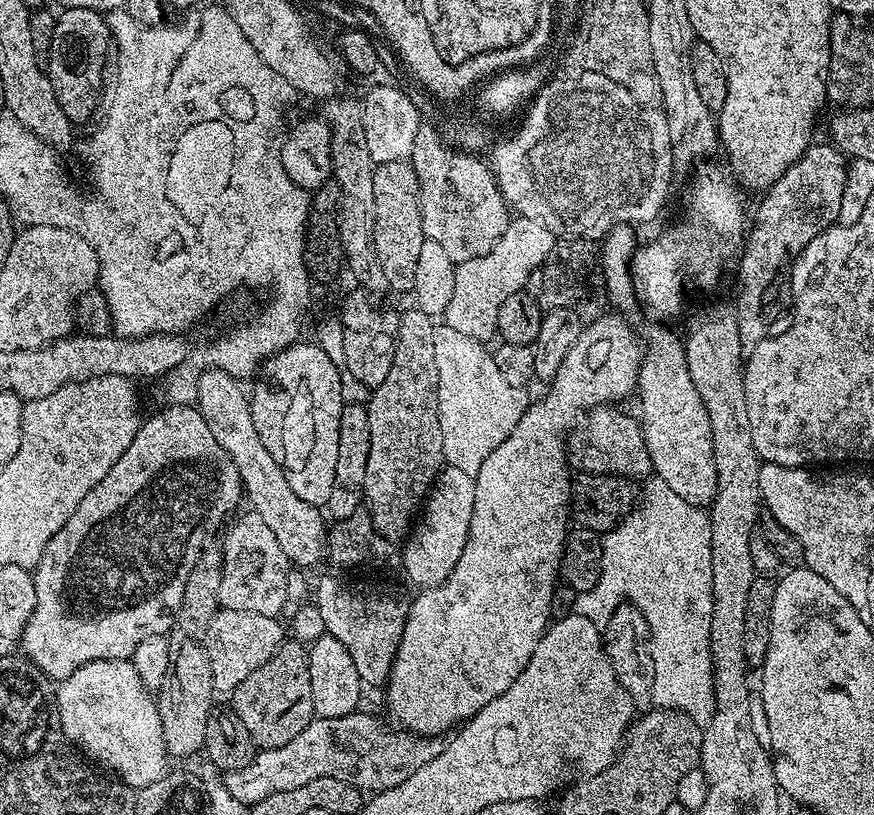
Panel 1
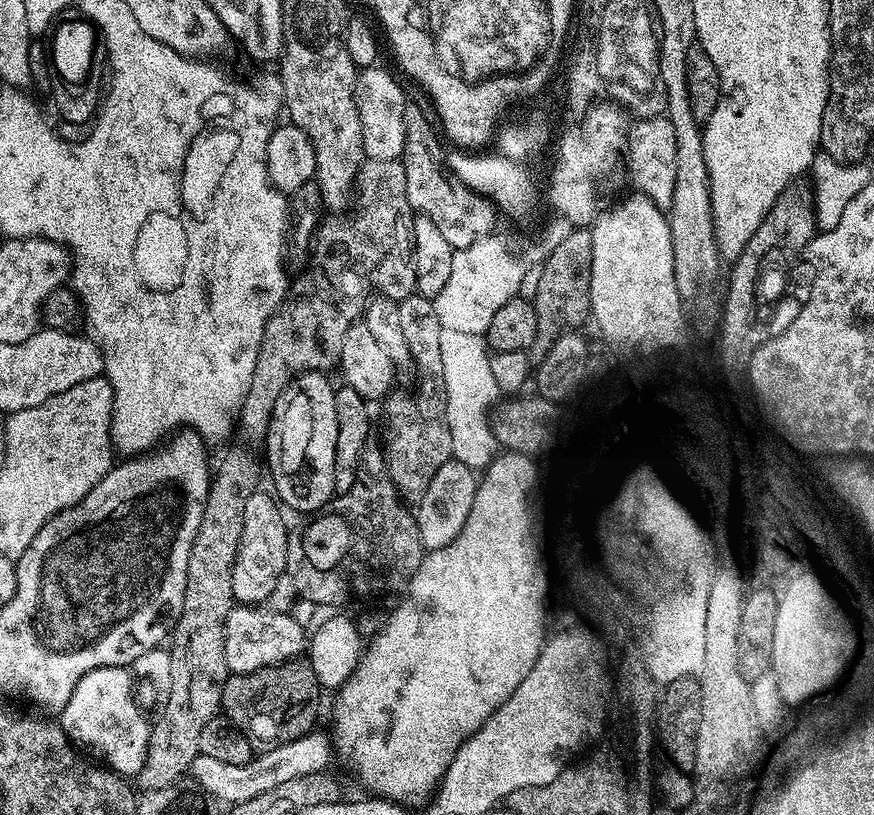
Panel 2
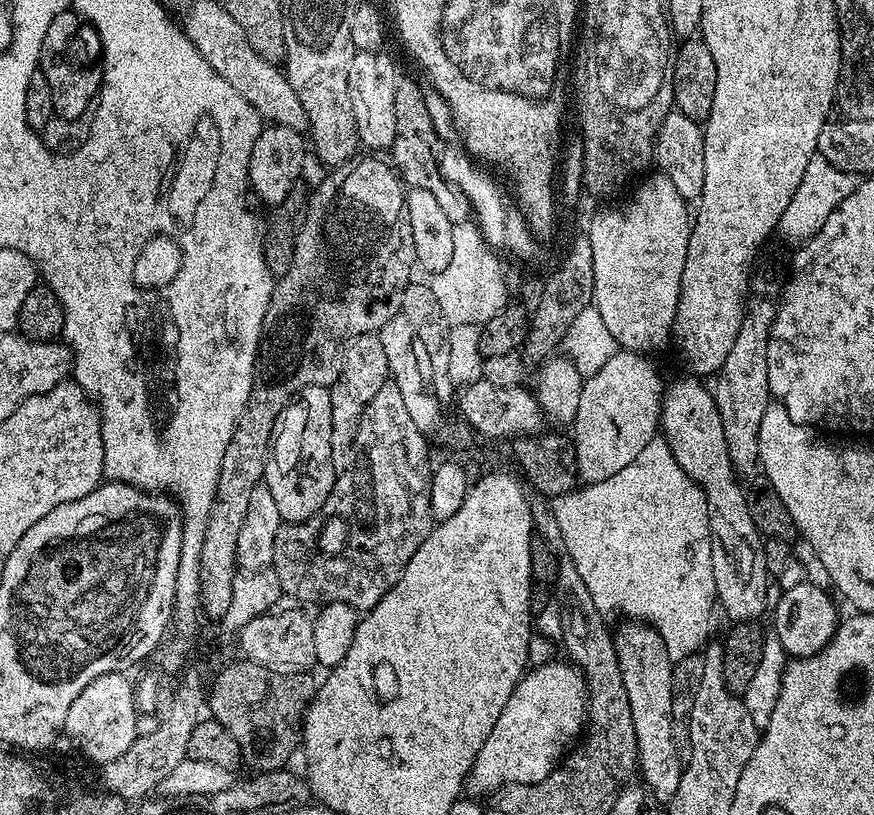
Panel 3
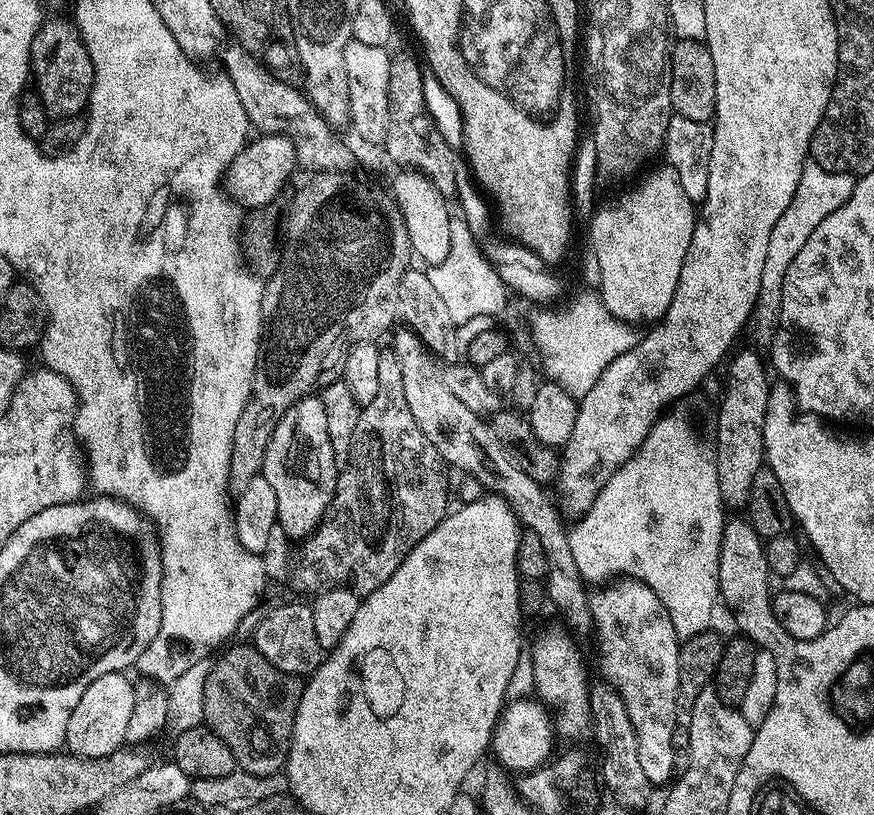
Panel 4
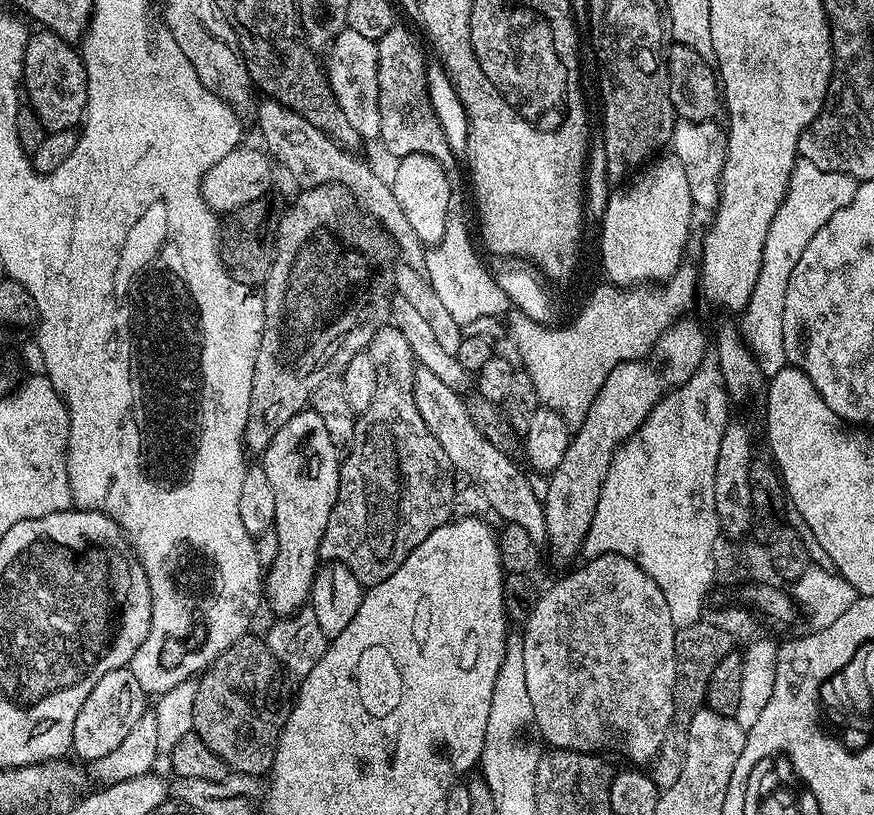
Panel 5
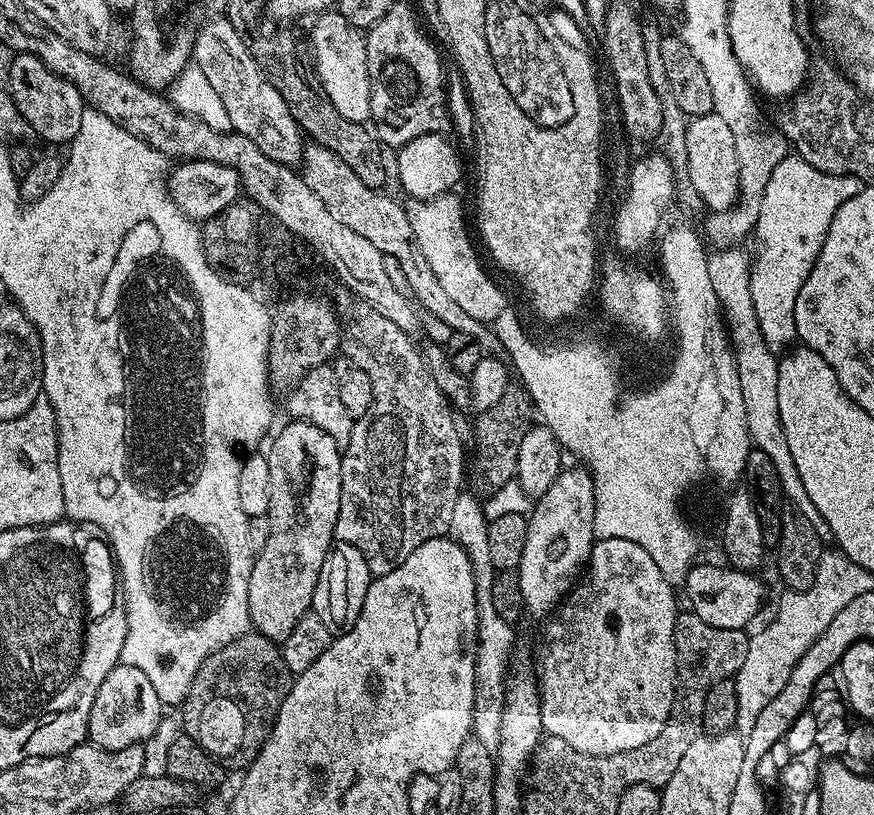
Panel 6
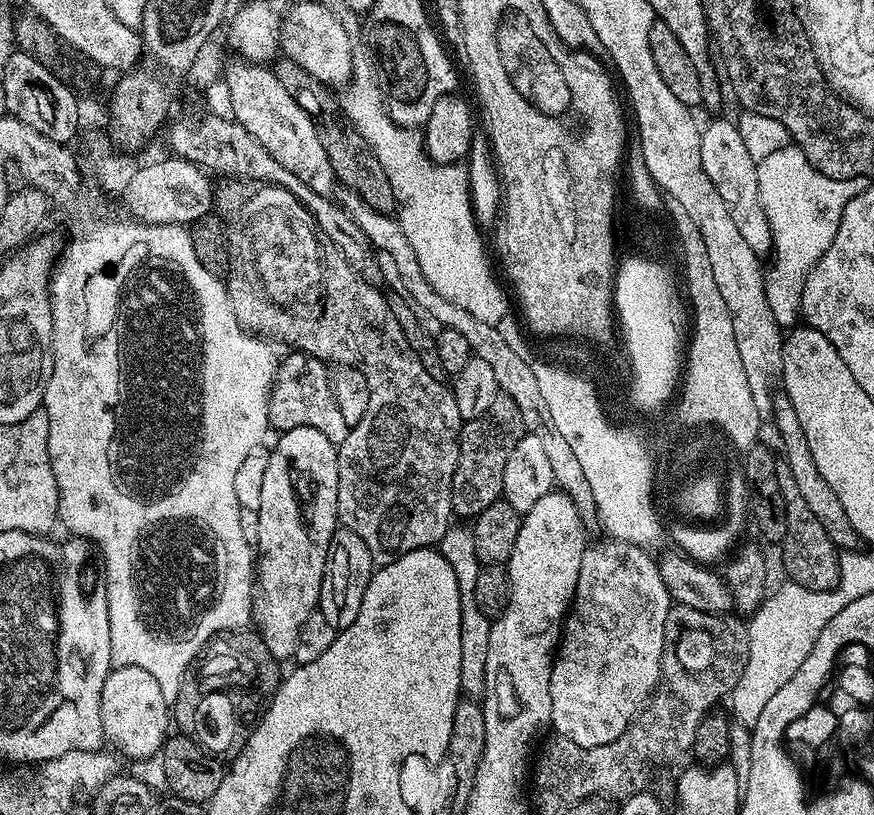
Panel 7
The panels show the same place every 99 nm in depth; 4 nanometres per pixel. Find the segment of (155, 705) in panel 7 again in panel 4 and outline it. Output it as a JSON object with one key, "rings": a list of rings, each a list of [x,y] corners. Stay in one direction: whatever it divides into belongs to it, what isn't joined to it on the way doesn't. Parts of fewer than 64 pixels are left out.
{"rings":[[[124,672],[102,674],[102,678],[94,678],[94,682],[86,686],[86,694],[78,698],[78,706],[74,706],[70,722],[66,722],[64,744],[71,755],[98,758],[118,750],[128,740],[136,690],[133,681],[126,677]]]}

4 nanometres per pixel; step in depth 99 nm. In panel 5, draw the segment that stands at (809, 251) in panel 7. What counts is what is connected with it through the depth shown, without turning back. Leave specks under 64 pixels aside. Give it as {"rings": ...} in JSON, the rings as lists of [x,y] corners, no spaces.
{"rings":[[[788,184],[786,194],[782,198],[782,206],[778,206],[778,214],[774,214],[774,222],[770,222],[770,234],[766,234],[766,246],[762,250],[762,270],[758,270],[758,282],[754,282],[754,294],[750,294],[750,302],[746,311],[739,317],[738,331],[746,342],[746,346],[754,354],[765,378],[778,374],[788,364],[786,346],[782,336],[783,315],[786,311],[786,286],[790,286],[790,274],[794,274],[794,266],[798,266],[798,258],[802,258],[810,238],[830,222],[830,218],[838,210],[846,206],[845,200],[810,200],[804,194],[796,194],[794,184]]]}

